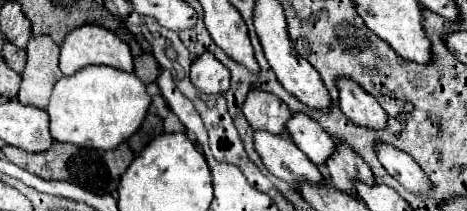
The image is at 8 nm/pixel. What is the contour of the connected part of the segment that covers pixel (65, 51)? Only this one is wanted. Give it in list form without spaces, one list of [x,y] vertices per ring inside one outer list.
[[[84,24],[64,38],[60,48],[60,70],[62,74],[74,74],[90,64],[106,64],[132,72],[132,54],[110,30],[96,24]]]

